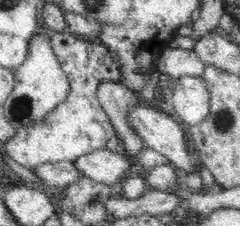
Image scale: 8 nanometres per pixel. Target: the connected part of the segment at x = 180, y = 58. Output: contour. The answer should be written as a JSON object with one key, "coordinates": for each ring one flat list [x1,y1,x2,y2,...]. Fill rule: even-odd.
{"coordinates":[[165,45,157,54,159,54,159,58,157,58,156,70,159,73,167,73,173,79,181,76,203,77,205,63,193,49,182,50]]}

